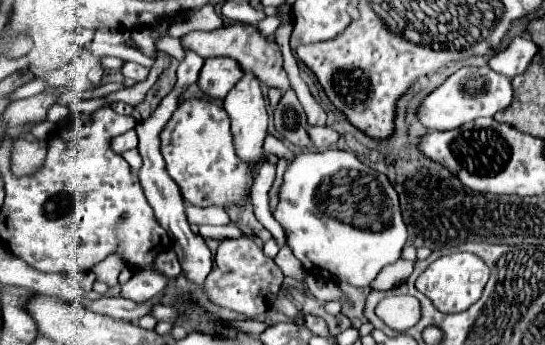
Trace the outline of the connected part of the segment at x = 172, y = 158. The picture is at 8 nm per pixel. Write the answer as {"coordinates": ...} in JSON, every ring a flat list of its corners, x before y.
{"coordinates":[[184,100,184,104,176,108,170,122,162,130,160,140,166,170,180,186,186,202,200,208,206,208,208,204,222,208,230,204,246,204,254,168,240,164,242,160,238,160,234,152,230,134,230,118,222,106,206,100]]}

